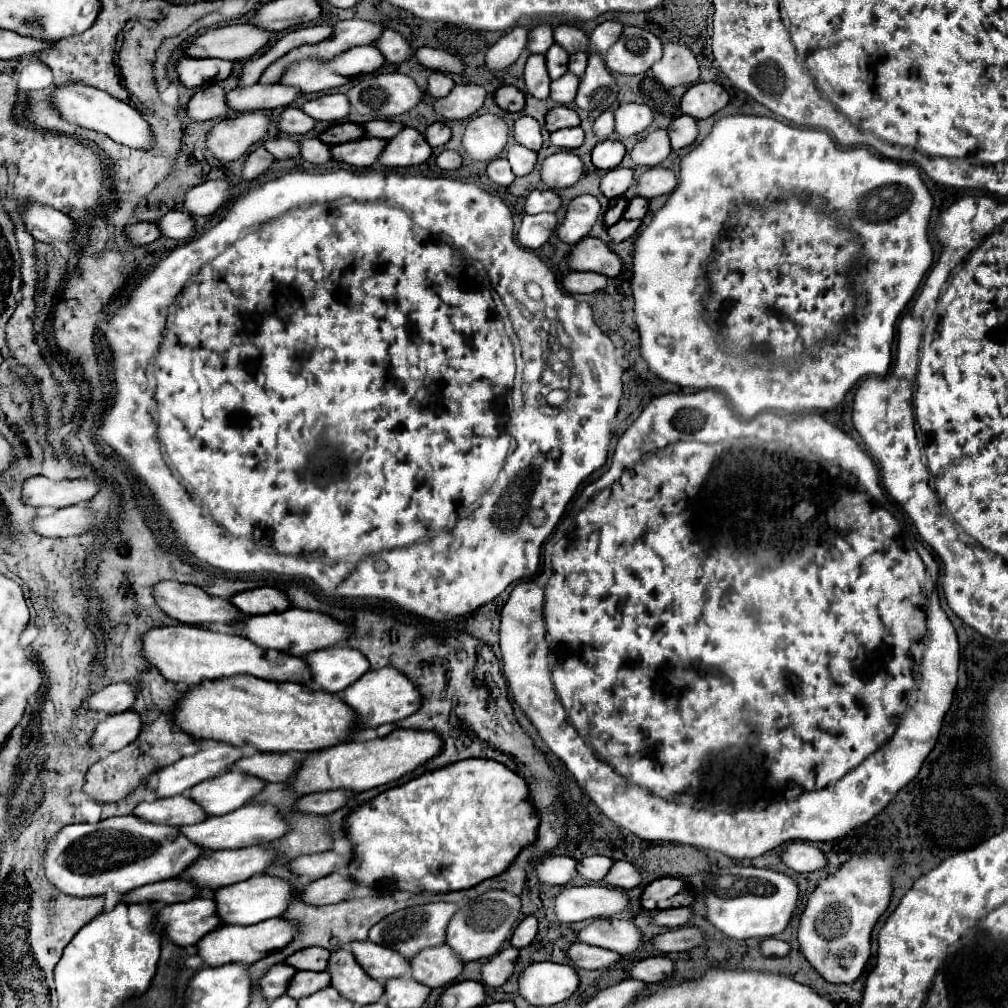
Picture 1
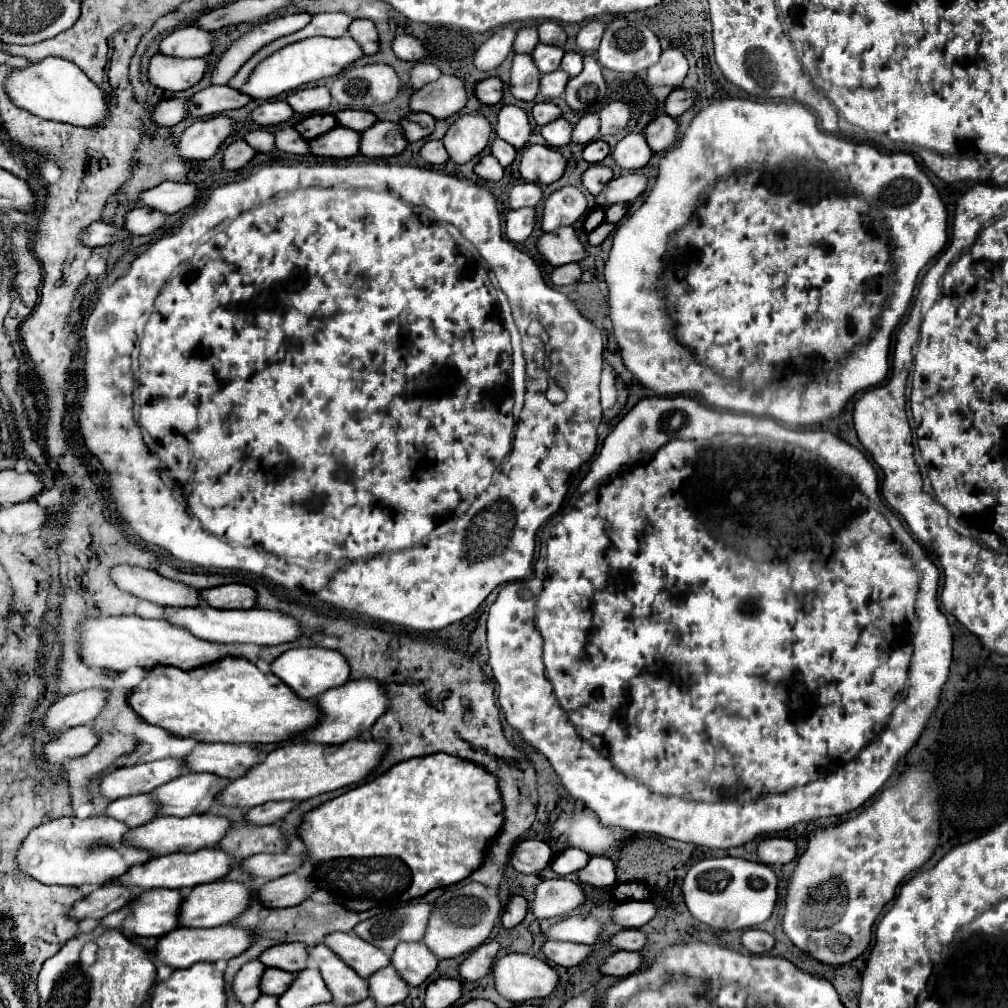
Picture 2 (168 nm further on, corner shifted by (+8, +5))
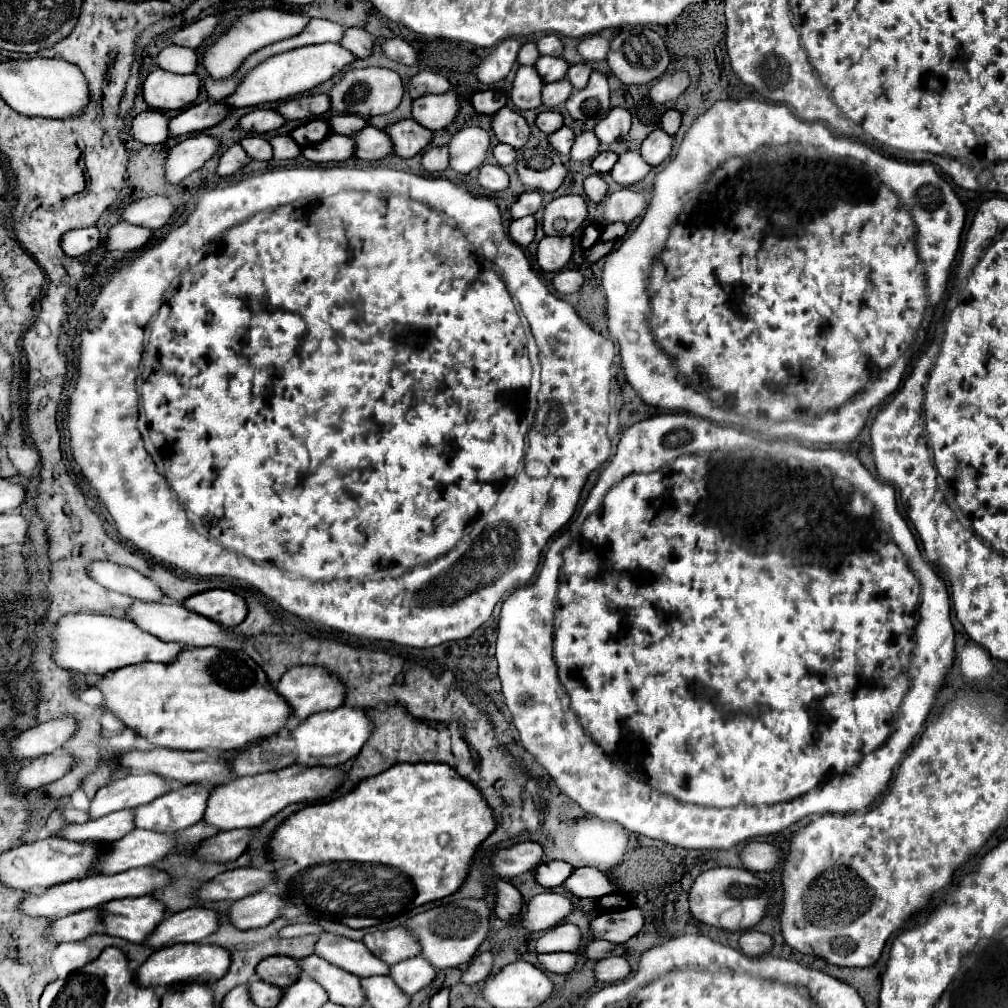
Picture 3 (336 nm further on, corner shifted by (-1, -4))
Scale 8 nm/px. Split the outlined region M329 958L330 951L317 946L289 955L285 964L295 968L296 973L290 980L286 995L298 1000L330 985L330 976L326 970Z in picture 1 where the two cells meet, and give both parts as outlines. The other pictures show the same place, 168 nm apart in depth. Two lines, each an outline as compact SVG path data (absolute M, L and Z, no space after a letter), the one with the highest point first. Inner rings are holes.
M307 947L302 951L289 955L285 959L285 964L295 968L296 971L322 972L327 969L329 964L330 951L323 947Z
M327 970L322 972L296 971L294 978L290 980L286 995L298 1000L316 993L319 989L324 989L330 985L330 976Z

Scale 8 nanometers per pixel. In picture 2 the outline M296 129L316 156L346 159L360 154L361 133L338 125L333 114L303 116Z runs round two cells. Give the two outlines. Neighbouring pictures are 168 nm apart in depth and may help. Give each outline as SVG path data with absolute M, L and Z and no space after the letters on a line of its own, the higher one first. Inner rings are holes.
M318 113L314 115L303 116L302 120L296 124L296 129L305 140L313 140L337 127L337 118L328 113Z
M343 126L329 130L318 138L308 141L310 153L328 158L353 158L360 154L361 133Z

